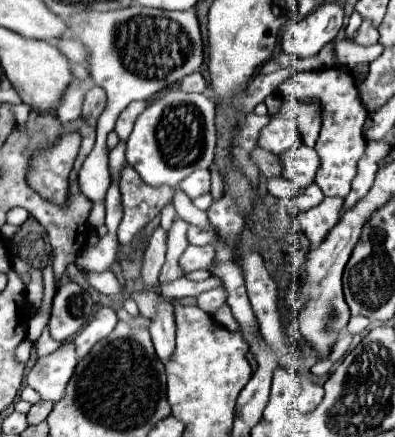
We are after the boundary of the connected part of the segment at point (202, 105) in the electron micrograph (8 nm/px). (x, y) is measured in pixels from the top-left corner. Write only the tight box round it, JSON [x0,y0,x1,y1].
[126,91,216,185]

